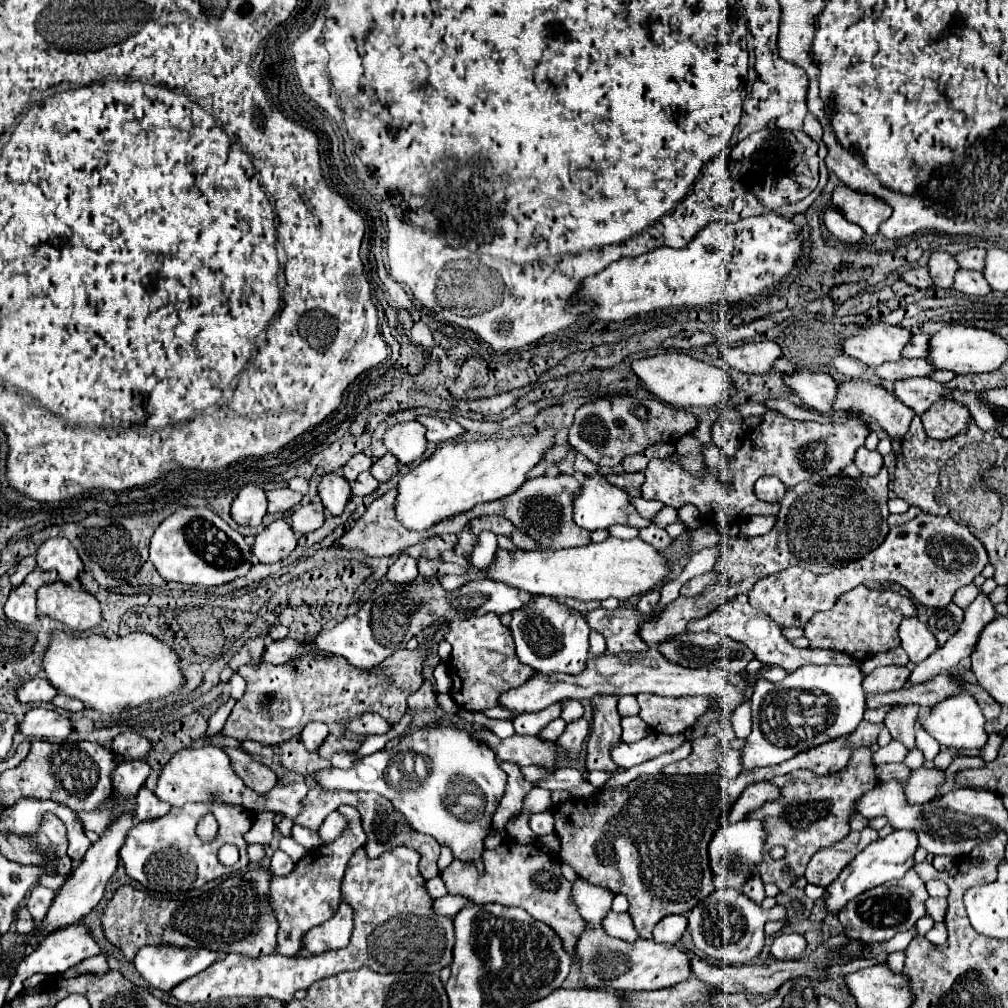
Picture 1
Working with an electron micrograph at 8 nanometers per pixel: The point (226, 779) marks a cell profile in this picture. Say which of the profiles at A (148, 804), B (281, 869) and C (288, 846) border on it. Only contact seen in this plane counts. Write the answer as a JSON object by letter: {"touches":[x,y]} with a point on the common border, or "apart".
{"A":{"touches":[161,800]},"B":"apart","C":"apart"}

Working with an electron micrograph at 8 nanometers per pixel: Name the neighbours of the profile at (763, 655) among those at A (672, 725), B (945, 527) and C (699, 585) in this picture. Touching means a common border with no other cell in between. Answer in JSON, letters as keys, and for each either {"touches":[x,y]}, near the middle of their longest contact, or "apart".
{"A":"apart","B":{"touches":[764,612]},"C":"apart"}

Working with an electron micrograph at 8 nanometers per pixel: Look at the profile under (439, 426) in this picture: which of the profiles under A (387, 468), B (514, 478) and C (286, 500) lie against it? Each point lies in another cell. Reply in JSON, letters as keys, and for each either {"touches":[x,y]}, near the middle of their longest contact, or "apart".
{"A":"apart","B":{"touches":[448,440]},"C":"apart"}

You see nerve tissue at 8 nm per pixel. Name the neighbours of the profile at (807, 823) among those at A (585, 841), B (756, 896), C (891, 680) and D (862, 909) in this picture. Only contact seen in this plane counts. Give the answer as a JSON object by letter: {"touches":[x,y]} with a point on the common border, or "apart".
{"A":{"touches":[846,763]},"B":{"touches":[761,879]},"C":"apart","D":"apart"}

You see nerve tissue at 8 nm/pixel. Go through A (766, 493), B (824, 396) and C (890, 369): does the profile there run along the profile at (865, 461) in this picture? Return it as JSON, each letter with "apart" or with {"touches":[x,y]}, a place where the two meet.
{"A":{"touches":[873,475]},"B":"apart","C":"apart"}

